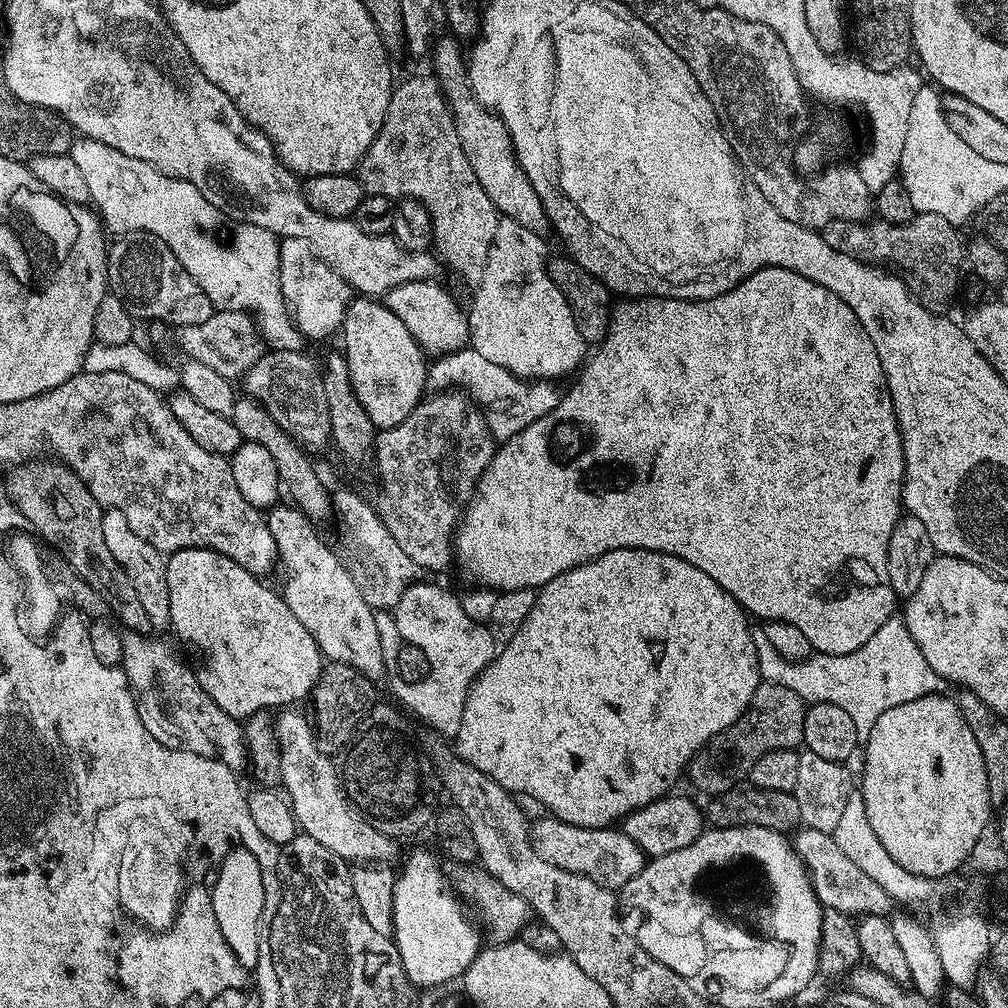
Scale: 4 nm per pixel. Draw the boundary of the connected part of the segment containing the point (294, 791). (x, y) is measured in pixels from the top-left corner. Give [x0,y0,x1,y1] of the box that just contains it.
[275,710,397,866]

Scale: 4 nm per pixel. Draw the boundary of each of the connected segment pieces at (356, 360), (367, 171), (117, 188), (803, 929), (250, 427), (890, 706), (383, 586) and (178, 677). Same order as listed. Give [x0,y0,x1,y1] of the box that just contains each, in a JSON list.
[[342,298,429,430],[358,75,502,281],[70,142,301,351],[624,826,822,961],[231,394,330,522],[754,618,950,742],[332,488,434,610],[122,631,249,770]]

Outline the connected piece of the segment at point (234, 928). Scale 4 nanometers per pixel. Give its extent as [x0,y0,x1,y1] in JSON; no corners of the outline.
[215,854,266,970]

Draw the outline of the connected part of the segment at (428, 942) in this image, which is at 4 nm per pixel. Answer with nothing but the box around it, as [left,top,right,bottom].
[391,848,482,990]

